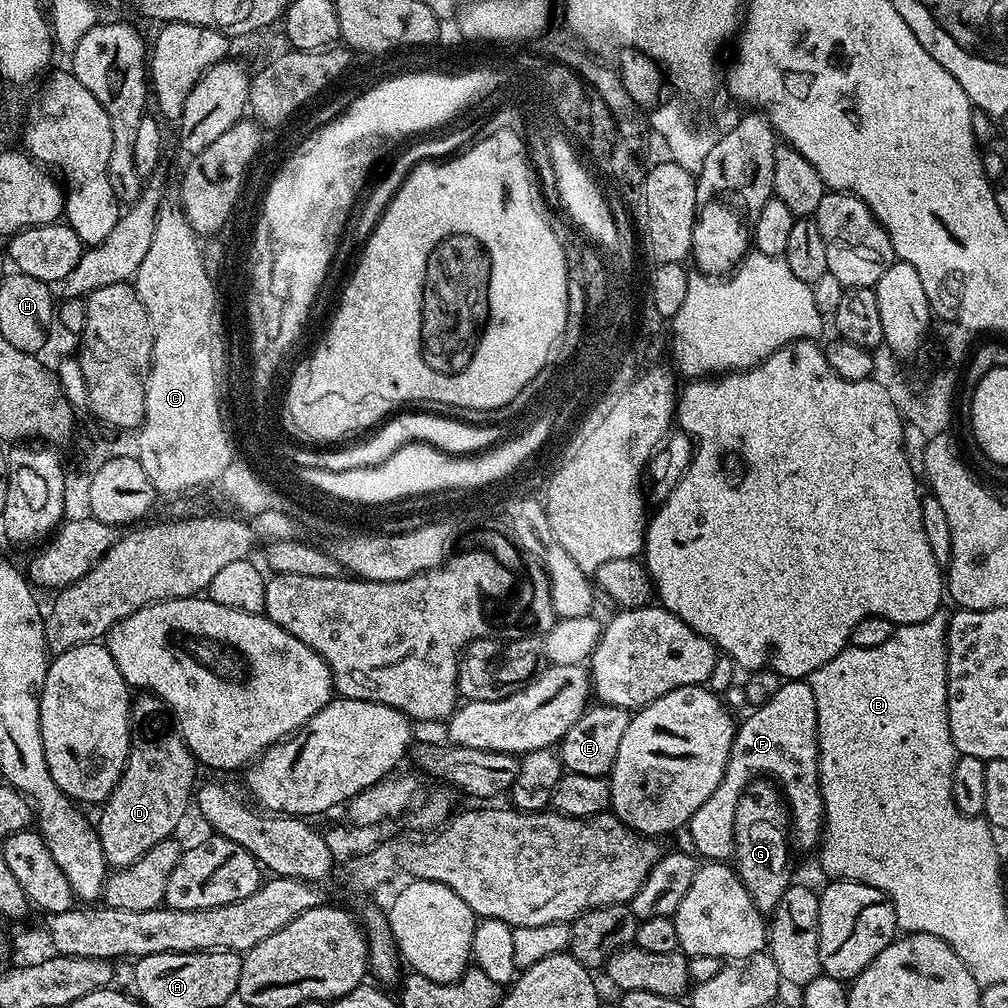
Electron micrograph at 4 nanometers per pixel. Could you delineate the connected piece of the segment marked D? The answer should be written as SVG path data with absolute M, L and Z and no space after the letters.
M140 694L131 701L132 745L118 786L108 795L95 825L109 869L125 868L142 858L158 842L169 839L194 800L198 761L186 742L168 733L170 713L157 696Z

